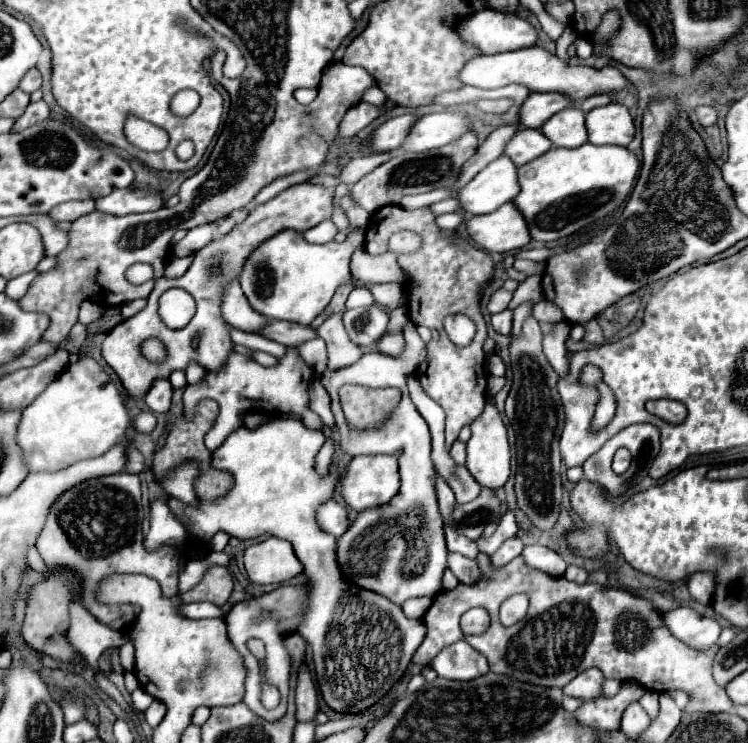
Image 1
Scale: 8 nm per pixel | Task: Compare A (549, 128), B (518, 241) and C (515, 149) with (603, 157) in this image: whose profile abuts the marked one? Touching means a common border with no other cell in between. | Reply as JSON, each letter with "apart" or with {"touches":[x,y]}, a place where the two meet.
{"A":{"touches":[570,148]},"B":{"touches":[523,218]},"C":{"touches":[534,158]}}

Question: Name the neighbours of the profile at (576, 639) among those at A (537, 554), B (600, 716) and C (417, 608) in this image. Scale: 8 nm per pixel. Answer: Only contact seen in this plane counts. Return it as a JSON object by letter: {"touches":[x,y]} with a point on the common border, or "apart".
{"A":{"touches":[539,570]},"B":{"touches":[637,682]},"C":{"touches":[428,608]}}

